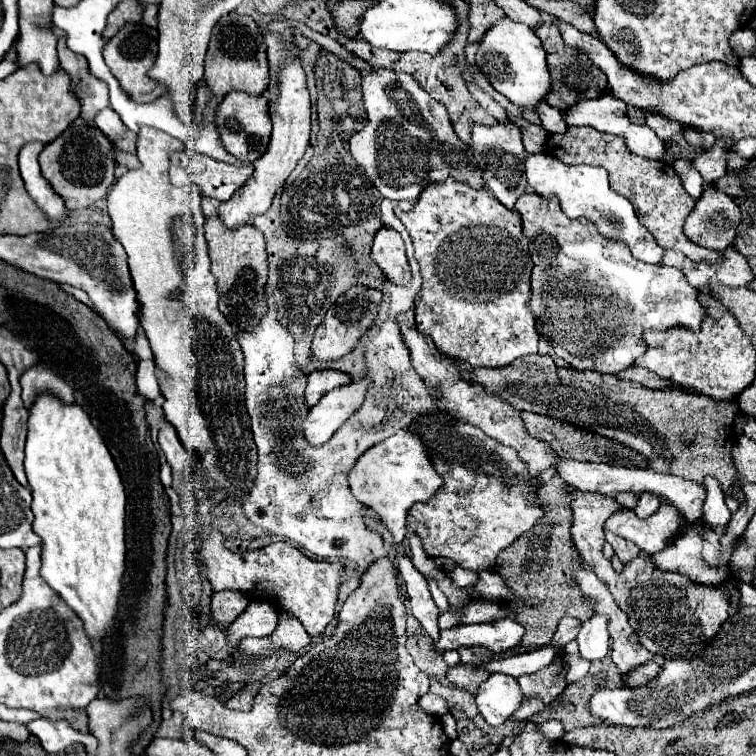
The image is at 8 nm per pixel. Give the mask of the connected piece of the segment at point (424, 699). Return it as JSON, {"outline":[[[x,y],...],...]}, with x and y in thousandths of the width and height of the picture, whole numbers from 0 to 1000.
{"outline":[[[563,917],[553,925],[553,933],[571,948],[585,948],[593,943],[593,930],[582,922],[582,919],[571,919],[571,917]]]}

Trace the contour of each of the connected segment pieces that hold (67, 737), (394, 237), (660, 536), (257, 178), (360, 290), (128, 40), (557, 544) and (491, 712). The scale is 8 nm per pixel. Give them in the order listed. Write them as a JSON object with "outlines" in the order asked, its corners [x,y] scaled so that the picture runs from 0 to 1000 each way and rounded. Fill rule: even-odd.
{"outlines":[[[[45,951],[40,954],[37,959],[37,967],[42,972],[48,972],[56,983],[56,988],[66,996],[77,996],[77,993],[85,993],[87,988],[93,988],[95,983],[111,983],[116,996],[124,999],[124,991],[130,988],[130,980],[127,975],[122,972],[111,972],[111,970],[103,970],[98,964],[93,964],[93,959],[87,959],[87,954],[61,954],[61,951]],[[111,978],[119,978],[119,980],[111,980]]],[[[505,300],[495,313],[495,324],[489,332],[489,343],[508,358],[511,369],[521,377],[542,374],[542,351],[534,332],[532,313],[516,303]]],[[[876,665],[857,687],[847,687],[836,673],[817,673],[802,689],[802,700],[841,718],[854,731],[876,729],[899,702],[902,681],[892,668]]],[[[386,75],[381,86],[373,91],[370,102],[370,128],[365,136],[357,139],[357,152],[360,152],[360,181],[357,192],[352,197],[352,205],[347,205],[336,216],[336,231],[304,261],[288,274],[288,287],[296,295],[299,303],[315,303],[320,298],[328,298],[339,284],[347,284],[354,279],[365,250],[376,245],[381,231],[389,226],[394,210],[405,202],[405,192],[410,184],[410,128],[405,118],[405,99],[399,86],[394,83],[394,75]]],[[[468,377],[458,388],[447,393],[447,398],[434,409],[429,425],[421,430],[413,451],[413,467],[421,475],[447,475],[458,467],[463,467],[474,448],[492,433],[492,427],[500,419],[500,406],[505,401],[505,385],[489,382],[481,377]]],[[[177,30],[177,33],[164,33],[143,57],[138,65],[138,75],[140,75],[140,86],[146,86],[148,97],[156,102],[159,112],[167,118],[167,123],[172,123],[172,128],[177,128],[180,134],[196,136],[204,134],[214,126],[222,123],[220,112],[204,107],[196,102],[196,94],[201,91],[204,81],[209,73],[209,38],[196,36],[190,30]]],[[[735,626],[725,639],[717,639],[712,652],[712,668],[717,668],[717,687],[685,710],[675,724],[659,731],[659,742],[653,755],[669,769],[675,779],[690,792],[685,798],[675,798],[672,813],[683,819],[693,832],[696,840],[690,843],[690,856],[701,858],[709,853],[725,853],[735,837],[738,821],[743,816],[765,816],[775,821],[786,813],[786,800],[770,787],[765,771],[759,769],[759,737],[765,737],[765,726],[757,716],[757,671],[754,671],[754,652],[757,647],[743,639],[741,628]]],[[[651,890],[643,903],[638,903],[632,919],[630,919],[630,933],[643,951],[646,959],[656,962],[685,938],[690,930],[690,911],[685,901],[675,893],[664,890]]]]}

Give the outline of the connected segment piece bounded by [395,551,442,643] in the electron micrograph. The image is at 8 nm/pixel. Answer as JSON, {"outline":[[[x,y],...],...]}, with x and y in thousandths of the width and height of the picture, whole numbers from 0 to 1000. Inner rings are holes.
{"outline":[[[528,729],[522,731],[522,745],[526,757],[534,763],[537,774],[540,774],[537,784],[540,784],[540,792],[542,792],[542,808],[545,808],[545,813],[556,821],[556,827],[561,829],[561,835],[577,851],[579,840],[582,840],[582,832],[579,832],[579,813],[582,813],[582,808],[579,808],[577,798],[571,795],[569,784],[585,784],[585,782],[579,779],[577,771],[571,771],[569,782],[566,782],[563,766],[550,755],[542,739],[533,731]]]}

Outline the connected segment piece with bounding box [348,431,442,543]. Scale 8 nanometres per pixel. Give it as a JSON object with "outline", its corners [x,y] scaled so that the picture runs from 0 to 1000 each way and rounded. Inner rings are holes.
{"outline":[[[526,570],[487,594],[463,623],[460,636],[468,657],[487,668],[511,692],[511,697],[521,705],[524,718],[530,718],[540,705],[537,681],[542,671],[553,663],[563,663],[585,644],[585,628],[574,620],[561,581],[545,570]]]}

